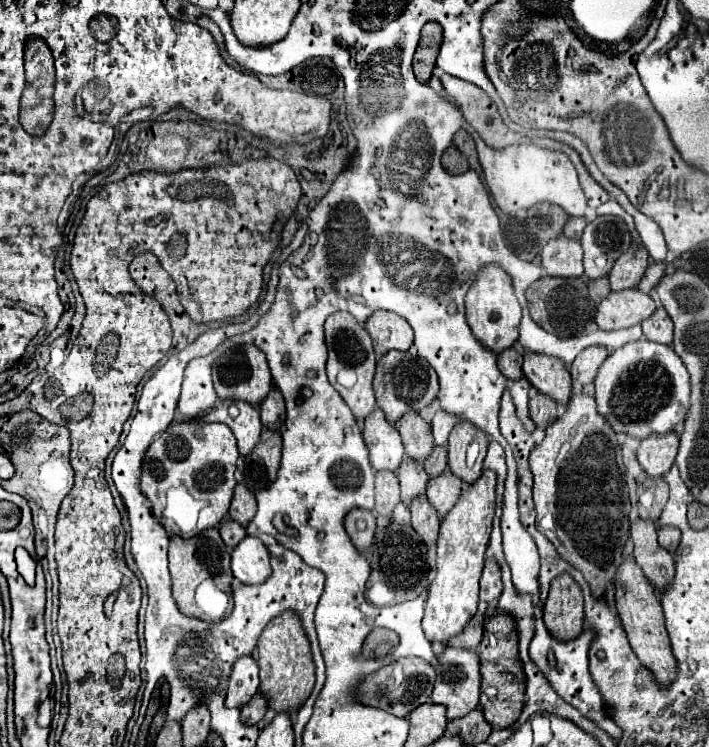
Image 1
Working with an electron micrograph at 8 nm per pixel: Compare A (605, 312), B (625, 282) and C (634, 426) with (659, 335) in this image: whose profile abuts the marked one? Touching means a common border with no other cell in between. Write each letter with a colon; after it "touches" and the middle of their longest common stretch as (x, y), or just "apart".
A: touches (648, 316)
B: apart
C: touches (656, 341)

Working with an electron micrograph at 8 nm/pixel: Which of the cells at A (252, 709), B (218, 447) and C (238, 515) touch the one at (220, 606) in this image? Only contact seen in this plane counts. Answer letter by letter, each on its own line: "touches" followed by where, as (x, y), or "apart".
A: apart
B: touches (195, 535)
C: apart

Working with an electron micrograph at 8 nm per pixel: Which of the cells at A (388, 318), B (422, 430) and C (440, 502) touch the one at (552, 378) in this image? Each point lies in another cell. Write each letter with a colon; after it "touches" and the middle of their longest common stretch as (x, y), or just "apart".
A: apart
B: apart
C: apart

